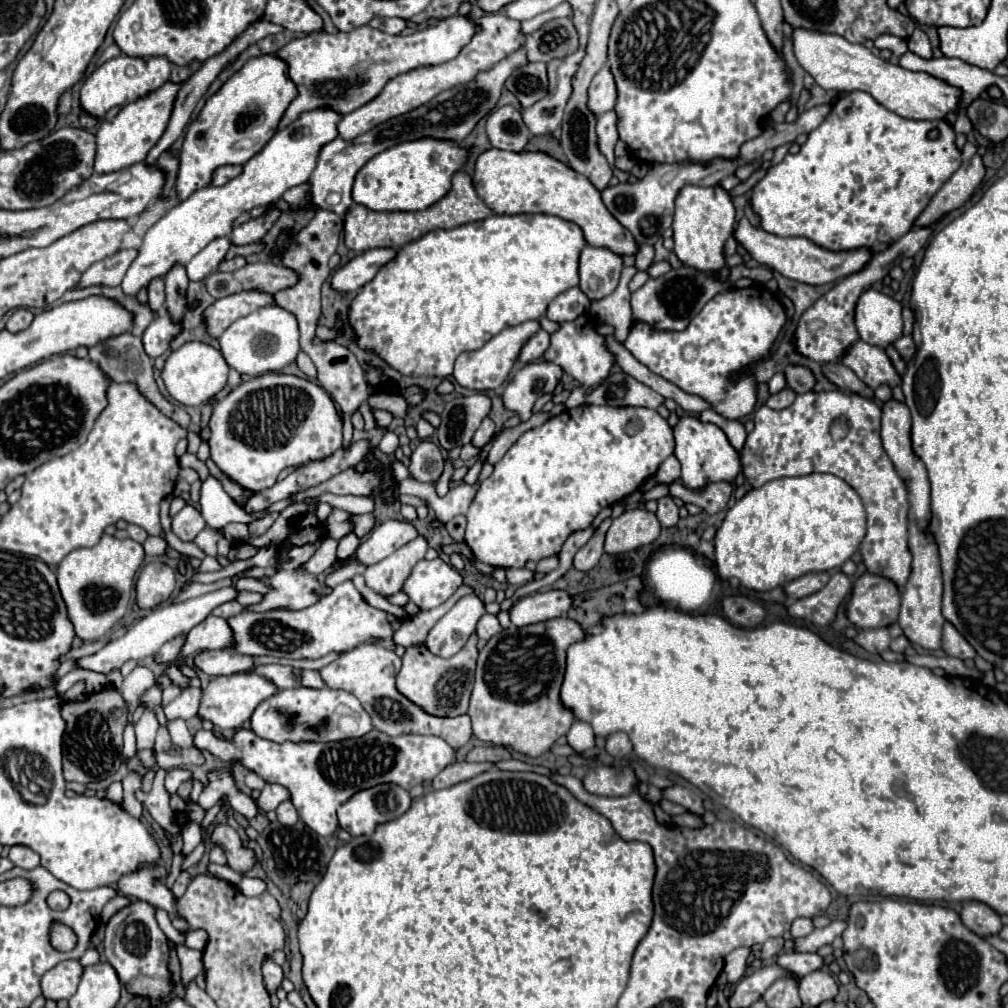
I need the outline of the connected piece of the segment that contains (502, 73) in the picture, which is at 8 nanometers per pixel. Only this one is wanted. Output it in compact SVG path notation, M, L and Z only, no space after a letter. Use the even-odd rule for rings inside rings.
M519 50L519 52L515 52L515 56L511 56L511 60L501 60L499 64L495 64L495 68L491 68L491 72L481 72L479 76L475 76L475 80L471 80L471 84L465 84L459 88L449 88L447 92L441 92L439 96L435 96L435 100L419 106L413 112L391 118L391 120L375 126L373 130L369 130L363 136L357 136L353 140L335 138L331 144L325 144L323 152L319 154L319 160L317 160L317 168L309 178L309 190L311 190L309 206L321 208L321 210L331 210L331 212L337 212L339 216L343 216L347 212L347 208L353 204L351 188L353 188L355 174L361 170L361 166L365 166L379 152L383 152L403 140L417 140L419 136L435 136L435 138L443 138L443 140L463 142L465 136L475 128L475 124L495 108L507 76L511 76L511 72L523 64L527 64L525 50ZM329 194L337 194L339 202L331 204Z

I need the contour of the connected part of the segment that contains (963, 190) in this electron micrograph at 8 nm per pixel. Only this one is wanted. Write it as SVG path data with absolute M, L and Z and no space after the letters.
M975 154L971 160L963 162L961 168L931 198L931 202L927 204L927 208L915 220L915 226L929 228L929 226L937 224L949 212L961 208L969 200L969 196L973 194L973 190L981 184L983 176L985 176L985 168L983 168L981 156Z

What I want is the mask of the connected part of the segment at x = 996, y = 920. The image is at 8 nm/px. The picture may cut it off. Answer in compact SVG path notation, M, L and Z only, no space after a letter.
M975 900L965 902L959 916L961 916L961 922L963 922L971 932L975 932L975 934L979 934L979 936L997 934L999 928L1003 926L999 914L997 914L993 908L989 908L989 906L983 904L983 902L975 902Z

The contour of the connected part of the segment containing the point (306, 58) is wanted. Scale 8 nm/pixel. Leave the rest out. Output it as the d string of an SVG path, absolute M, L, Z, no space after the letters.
M451 16L441 20L433 28L415 30L409 36L389 36L371 26L361 26L351 32L337 34L327 34L321 30L293 40L283 46L277 56L289 64L289 76L297 84L299 96L289 104L279 128L291 124L291 120L295 120L301 112L321 106L329 106L337 112L349 114L373 100L387 84L387 80L395 78L397 74L409 72L417 66L443 64L447 60L453 60L459 54L459 48L463 48L463 44L471 40L473 32L477 32L477 28L469 18Z

